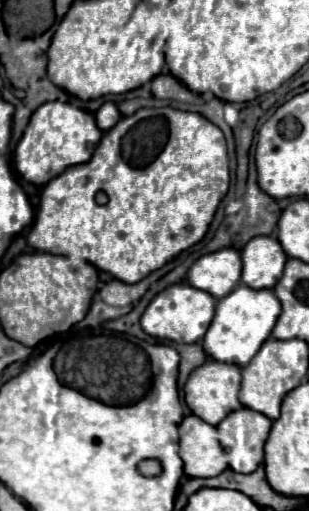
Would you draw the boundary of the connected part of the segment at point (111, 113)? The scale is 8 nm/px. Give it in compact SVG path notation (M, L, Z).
M111 101L103 103L103 105L99 107L99 111L95 113L95 121L97 121L97 125L99 125L101 131L109 131L119 119L121 119L121 113L119 113L119 109L115 107L115 103L111 103Z

